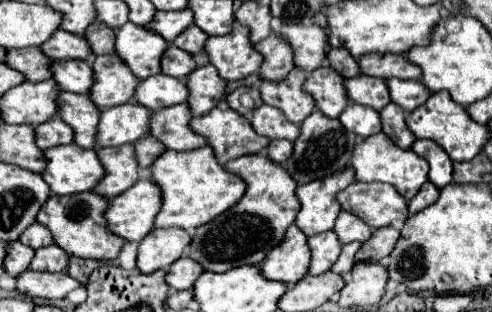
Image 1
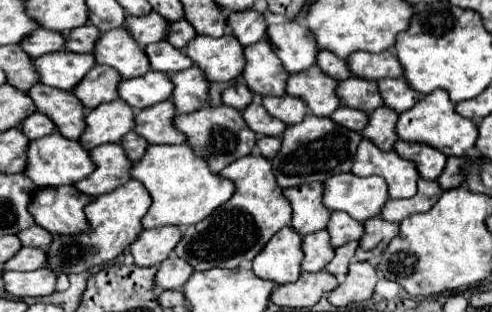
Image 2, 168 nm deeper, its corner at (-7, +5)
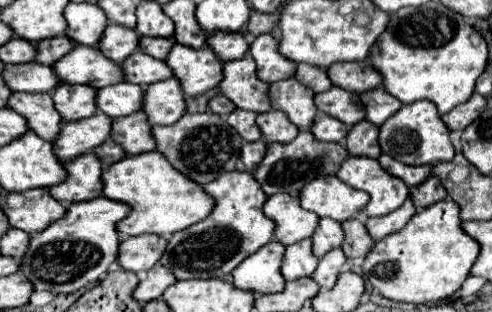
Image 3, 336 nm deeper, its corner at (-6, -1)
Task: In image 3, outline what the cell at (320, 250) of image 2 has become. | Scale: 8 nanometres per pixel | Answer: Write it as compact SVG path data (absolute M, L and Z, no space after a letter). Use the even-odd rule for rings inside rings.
M311 238L299 240L291 246L285 246L283 262L281 262L281 274L285 280L297 280L303 276L311 276L317 268L317 258L311 256Z

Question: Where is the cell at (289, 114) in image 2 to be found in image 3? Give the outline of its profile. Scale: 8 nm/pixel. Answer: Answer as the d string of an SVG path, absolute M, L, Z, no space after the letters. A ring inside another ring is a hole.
M265 112L257 116L257 124L261 130L261 140L265 140L265 144L289 144L291 140L295 140L295 136L299 134L299 130L287 120L287 116L283 116L283 112Z

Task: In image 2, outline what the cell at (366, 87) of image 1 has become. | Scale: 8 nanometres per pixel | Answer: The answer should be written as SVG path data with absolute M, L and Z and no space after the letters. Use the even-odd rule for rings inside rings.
M352 76L344 82L338 82L338 98L356 110L364 110L364 112L372 112L380 106L384 106L384 100L380 96L378 90L378 82L376 80L366 80L366 78L358 78Z

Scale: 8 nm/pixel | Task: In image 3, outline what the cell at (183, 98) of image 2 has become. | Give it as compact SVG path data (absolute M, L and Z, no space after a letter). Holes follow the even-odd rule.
M169 78L169 80L155 82L155 84L147 86L145 96L143 96L143 112L147 114L147 122L151 126L155 126L155 124L167 124L167 126L175 124L185 114L185 100L179 92L179 82Z

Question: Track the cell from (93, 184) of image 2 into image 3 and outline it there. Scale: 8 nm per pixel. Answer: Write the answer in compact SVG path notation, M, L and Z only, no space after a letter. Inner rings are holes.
M93 152L77 156L65 164L67 178L55 186L51 186L51 196L63 204L83 202L101 196L101 164Z

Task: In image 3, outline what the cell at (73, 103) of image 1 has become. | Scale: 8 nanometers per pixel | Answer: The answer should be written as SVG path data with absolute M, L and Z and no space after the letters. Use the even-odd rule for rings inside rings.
M13 92L7 100L7 108L15 110L27 120L27 128L35 132L39 138L51 142L61 128L59 114L55 112L51 94L27 94L27 92Z

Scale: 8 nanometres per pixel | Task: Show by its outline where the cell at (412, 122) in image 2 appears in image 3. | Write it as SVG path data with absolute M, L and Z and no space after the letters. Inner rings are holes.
M429 100L405 104L399 112L387 118L379 128L379 146L385 154L393 156L397 162L409 166L453 160L455 156L455 148L449 140L449 128L443 124L439 112L435 112L435 104L431 104Z

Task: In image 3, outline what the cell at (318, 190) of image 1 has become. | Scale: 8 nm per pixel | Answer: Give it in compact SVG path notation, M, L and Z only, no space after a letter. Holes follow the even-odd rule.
M289 194L269 196L263 204L263 212L275 222L275 240L283 246L309 238L319 222L319 216L299 208L299 200Z

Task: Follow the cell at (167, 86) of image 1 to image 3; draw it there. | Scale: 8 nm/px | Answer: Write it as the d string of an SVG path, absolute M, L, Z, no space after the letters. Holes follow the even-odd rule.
M119 82L97 90L95 106L99 112L107 114L109 118L119 118L141 110L139 100L143 100L143 88L139 88L137 84Z

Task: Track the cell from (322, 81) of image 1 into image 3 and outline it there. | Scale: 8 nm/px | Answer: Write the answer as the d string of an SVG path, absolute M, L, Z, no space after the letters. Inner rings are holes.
M295 78L279 80L269 86L271 108L285 112L299 130L309 130L313 124L317 114L313 98L315 94L307 92L307 88L303 88L303 84L299 84Z

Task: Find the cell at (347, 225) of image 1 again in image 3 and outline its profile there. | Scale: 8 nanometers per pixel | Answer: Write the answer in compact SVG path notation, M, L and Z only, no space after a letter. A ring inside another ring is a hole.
M321 218L311 240L313 240L313 256L317 256L317 258L325 256L331 248L341 246L341 242L343 242L341 224L331 218Z

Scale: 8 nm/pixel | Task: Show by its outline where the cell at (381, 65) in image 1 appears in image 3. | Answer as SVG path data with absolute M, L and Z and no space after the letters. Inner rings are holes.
M367 60L331 64L331 68L327 68L327 76L331 78L333 86L339 86L339 88L343 88L347 92L355 92L355 94L381 86L379 72L375 72L371 68L371 64L367 64Z

